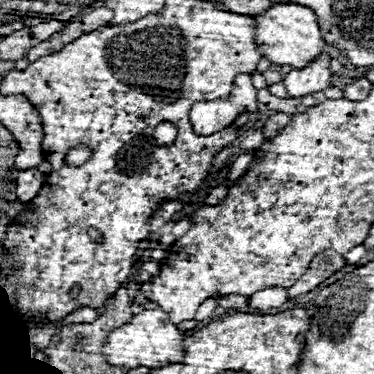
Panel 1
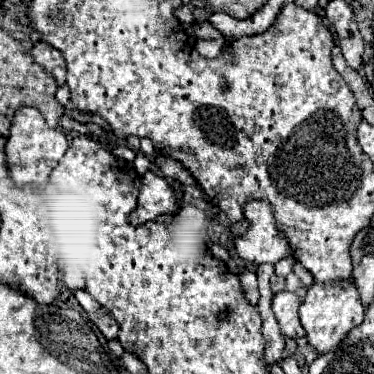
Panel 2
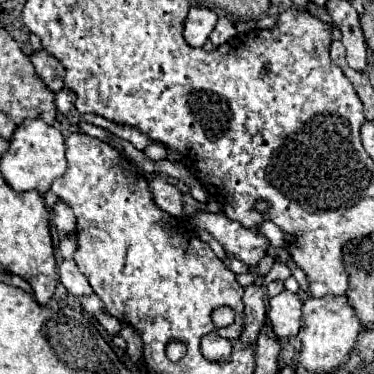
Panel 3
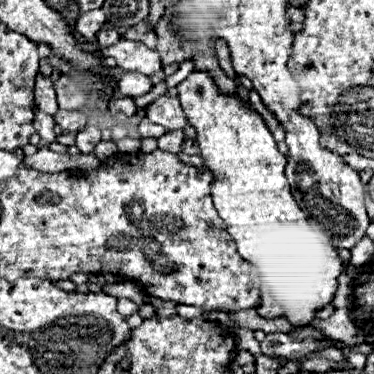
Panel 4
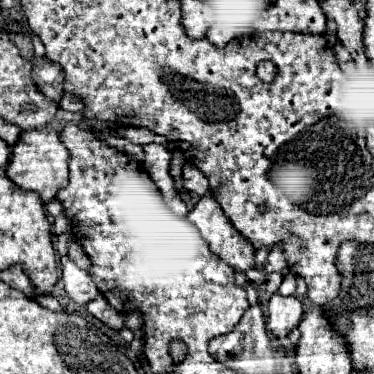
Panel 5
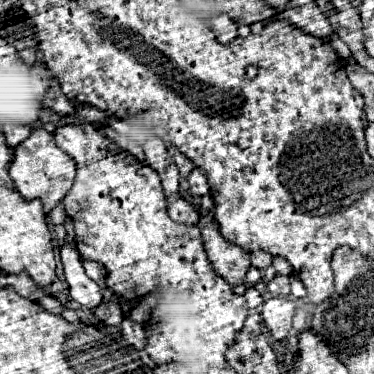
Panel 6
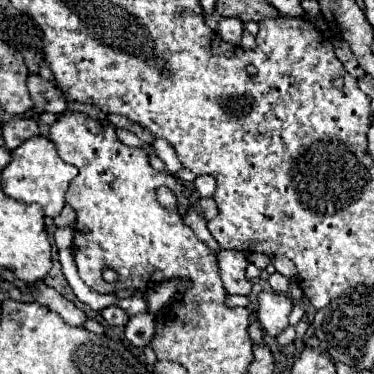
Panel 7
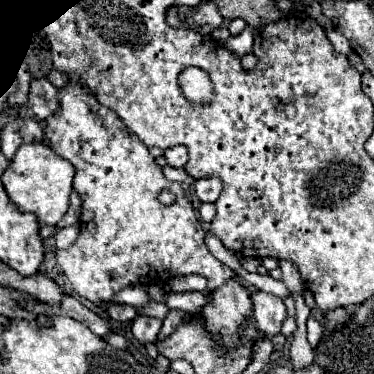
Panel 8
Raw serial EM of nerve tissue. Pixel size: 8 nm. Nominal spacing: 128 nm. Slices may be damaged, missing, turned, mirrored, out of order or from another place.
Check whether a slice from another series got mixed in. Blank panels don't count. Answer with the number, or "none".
4

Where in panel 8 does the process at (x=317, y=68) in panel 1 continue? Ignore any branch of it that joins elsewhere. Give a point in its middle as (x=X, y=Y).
(x=269, y=313)

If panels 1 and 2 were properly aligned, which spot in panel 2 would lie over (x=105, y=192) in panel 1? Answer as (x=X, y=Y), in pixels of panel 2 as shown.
(x=185, y=105)

